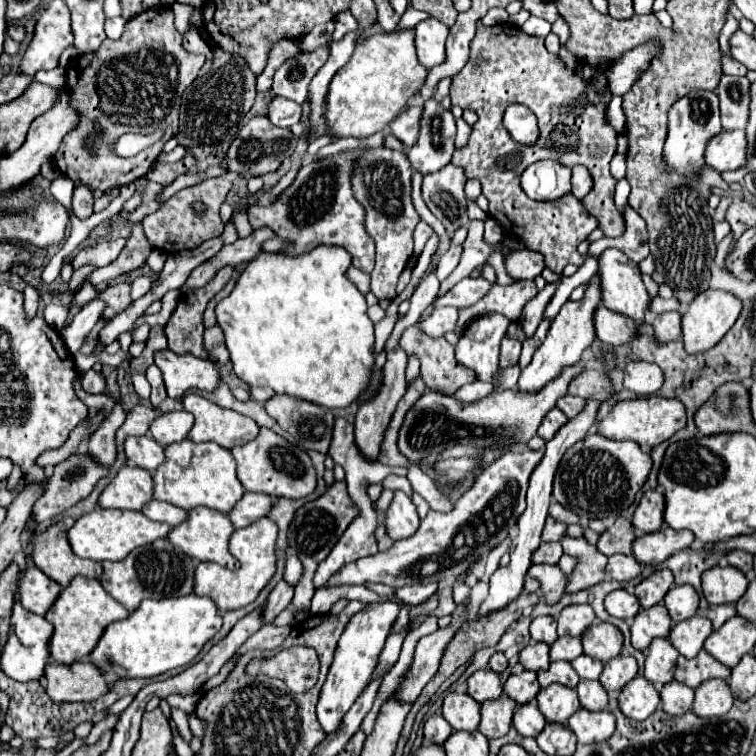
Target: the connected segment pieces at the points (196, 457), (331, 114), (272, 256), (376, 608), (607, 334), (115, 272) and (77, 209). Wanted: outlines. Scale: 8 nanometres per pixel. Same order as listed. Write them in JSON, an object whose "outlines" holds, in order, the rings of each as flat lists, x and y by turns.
{"outlines":[[[181,441,165,447,167,461,155,471,155,499,177,505,185,511,195,507,209,507,221,513,229,513,235,503,245,495,245,489,237,477,237,465,231,453,215,443]],[[403,29,403,31,393,31,393,33,381,31,381,33,367,37,355,47,347,65,343,65,335,73,329,85,325,115,329,121,331,133,337,139,341,139,341,137,369,137,373,133,383,131,407,107,407,101,421,91,425,77,427,77,427,69,419,63,417,53,415,53,415,31,413,29]],[[323,245,323,247,315,247,313,251,299,255,299,257,287,257,283,253,261,253,259,257,255,257,245,267,245,271,241,273,231,295,227,299,219,301,219,305,215,309,217,323,225,331,225,341,227,341,229,353,231,353,235,373,243,383,257,385,257,387,271,387,275,393,295,395,295,397,301,397,305,401,311,401,311,403,327,407,327,409,345,409,367,389,371,375,373,375,373,363,375,363,375,357,373,357,373,343,375,343,373,321,367,317,367,303,365,303,363,293,359,293,359,289,345,277,345,271,349,265,351,265,351,255,345,249]],[[375,603,375,605,367,605,361,613,357,613,355,617,346,625,337,651,335,651,335,659,329,667,327,673,327,681,321,689,319,695,319,703,317,703,317,719,323,727,323,731,335,733,347,713,347,709,351,709,351,705,357,701,357,697,363,693,363,689,369,685,371,675,379,663,379,655,385,647,387,637,393,631,393,623,399,617,399,605,397,603]],[[603,305,597,307,593,323,595,323,597,337,603,343,611,345,611,347,627,345,627,343,631,343,631,341,635,341,639,337,635,321,631,321,629,317,623,317,619,313,615,313,615,311,609,311]],[[141,223,133,227,129,239,127,239,127,245,123,247,123,251,119,253,119,257,109,263,107,267,99,267,95,269,85,281,93,283,93,285,99,285,99,283,109,283,113,279,117,279,119,275,125,275,137,267,141,267,147,259,147,255,151,253,151,243,147,241,145,233,143,233,143,227]],[[75,185,73,191,73,213,79,219,87,219,93,213,93,191,87,185]]]}

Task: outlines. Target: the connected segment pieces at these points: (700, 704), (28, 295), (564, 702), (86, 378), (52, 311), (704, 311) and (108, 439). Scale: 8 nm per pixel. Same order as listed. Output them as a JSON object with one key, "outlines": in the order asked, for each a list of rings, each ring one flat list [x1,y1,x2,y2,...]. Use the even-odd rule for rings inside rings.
{"outlines":[[[709,679,699,689,695,689,693,713,697,717,717,717,731,709,733,695,723,679]],[[27,285,27,289,25,289,25,317,33,319,37,315,37,309,39,309,39,293,35,287]],[[549,685,537,695,539,709,549,723,567,723,567,719,581,707,575,689,563,685]],[[89,369,89,371,83,373,83,377,81,377,81,387,83,387,83,391,93,393,93,395,103,393,103,391,105,391,105,377,103,377,101,373]],[[51,303,51,305,47,305,45,307,45,321,53,327,53,329,63,329,65,327,65,321,67,321,67,317,69,317,69,309,71,309,73,305,55,305,55,303]],[[707,289,699,293,691,303,689,309,683,313,683,343,687,353,701,353,715,347,723,335,733,327,741,313,741,301,727,291,721,289]],[[117,403,113,411,105,417,105,421,99,425,97,431,93,431,89,439,89,455,93,455,103,465,113,465,117,459,117,445,115,445,115,433,123,425,127,417,127,411]]]}

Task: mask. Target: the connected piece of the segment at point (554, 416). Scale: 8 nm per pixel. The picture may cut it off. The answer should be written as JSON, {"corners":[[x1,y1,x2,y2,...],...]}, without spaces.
{"corners":[[555,407,555,409,551,409,551,411,545,415,545,419,543,419,537,435,541,435,545,441,551,441,551,437,555,437,555,433,557,433,567,421,569,421,567,415,565,415,561,409]]}

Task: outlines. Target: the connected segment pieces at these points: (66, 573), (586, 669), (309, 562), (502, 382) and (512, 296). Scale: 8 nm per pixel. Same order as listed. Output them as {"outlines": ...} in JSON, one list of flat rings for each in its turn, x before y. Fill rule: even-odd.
{"outlines":[[[65,517,51,525,45,533,37,531,31,539,33,563,61,587,67,587,75,575,97,579,103,573,103,567,97,561,87,561,71,553,67,529,71,529,73,523,73,517]],[[579,655,575,661,571,661,571,665,581,679,599,679,601,669,603,669,601,661,595,661,595,659,585,657,585,655]],[[335,481,335,485,331,485,325,495,321,495,317,501,305,503,295,513,295,519,293,519,291,527,289,527,287,539,289,539,289,547,293,547,293,551,303,561,303,567,305,567,303,579,299,581,299,587,295,587,295,597,291,601,291,605,295,607,295,611,305,611,305,613,309,611,311,597,315,593,315,585,313,585,315,569,329,555,329,551,333,549,333,545,339,541,339,537,345,533,345,529,349,527,349,523,357,515,359,515,359,507,351,501,351,497,347,493,345,481]],[[519,367,503,369,503,371,499,373,499,377,497,377,499,385,495,385,495,391,497,391,497,393,501,393,501,391,505,391,505,389,513,389,513,387,517,385,519,375,521,375,521,369,519,369]],[[515,281,511,285,493,285,489,293,467,309,459,309,457,331,463,331,469,321,485,313,501,313,511,321,519,321,521,309,537,295,535,281]]]}

